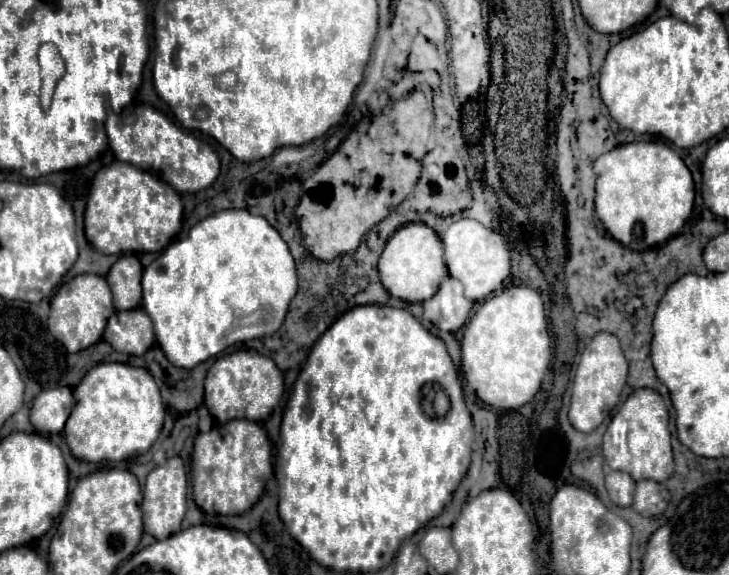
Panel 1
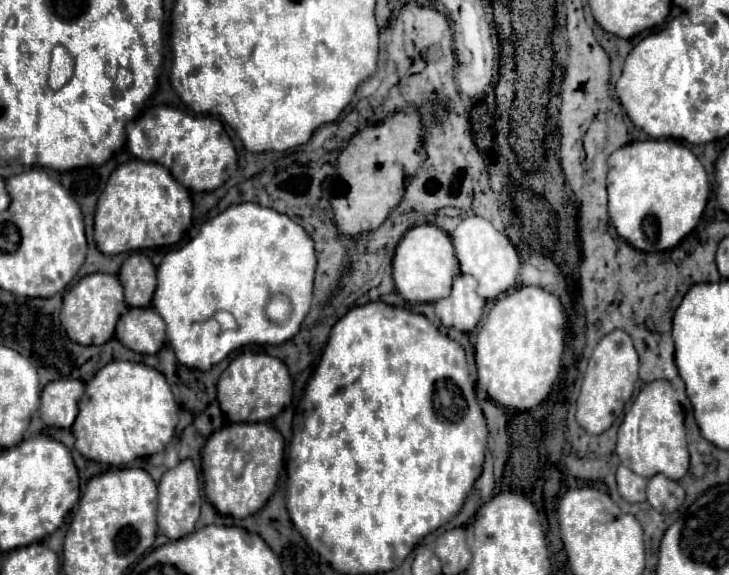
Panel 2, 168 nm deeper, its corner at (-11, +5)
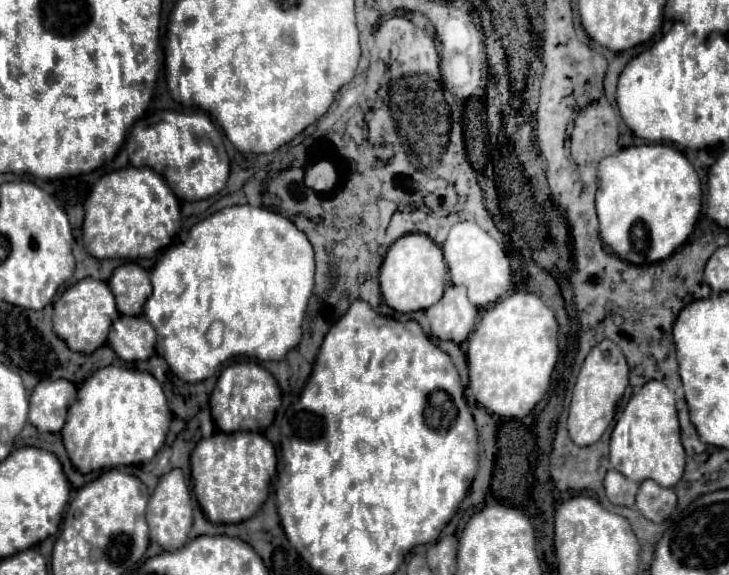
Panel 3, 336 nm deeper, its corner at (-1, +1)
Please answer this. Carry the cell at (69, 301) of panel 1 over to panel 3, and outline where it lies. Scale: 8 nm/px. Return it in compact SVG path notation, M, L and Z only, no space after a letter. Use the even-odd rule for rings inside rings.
M83 278L81 282L67 288L53 306L55 306L53 312L55 334L61 340L65 340L65 344L73 352L83 352L83 354L91 354L97 348L101 348L107 342L107 334L113 320L119 318L119 312L115 308L115 298L107 282L93 280L93 278Z

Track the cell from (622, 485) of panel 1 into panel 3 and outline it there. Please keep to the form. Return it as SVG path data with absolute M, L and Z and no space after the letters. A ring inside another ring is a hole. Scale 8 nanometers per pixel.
M617 470L607 472L607 476L605 476L605 492L607 492L607 498L613 504L617 504L617 506L633 506L637 490L639 490L639 484L629 480L621 472L617 472Z

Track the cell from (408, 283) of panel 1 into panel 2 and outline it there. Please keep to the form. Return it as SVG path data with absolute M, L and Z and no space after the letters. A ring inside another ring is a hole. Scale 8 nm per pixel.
M435 224L413 226L397 244L393 258L393 282L397 292L409 302L437 302L451 292L451 280L459 274L459 262L447 232Z

